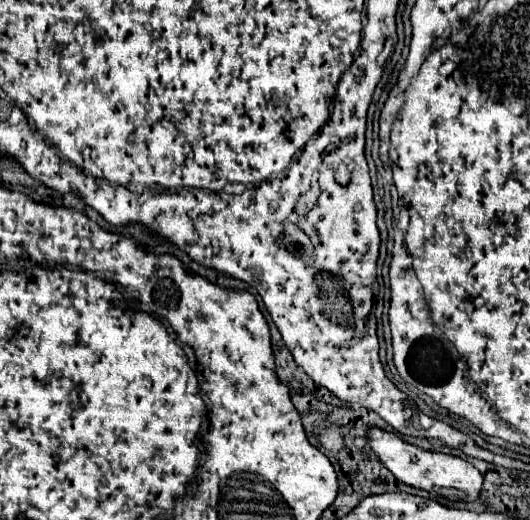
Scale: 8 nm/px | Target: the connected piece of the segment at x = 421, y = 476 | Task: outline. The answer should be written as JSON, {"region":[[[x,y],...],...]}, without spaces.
{"region":[[[377,426],[367,428],[367,442],[369,442],[371,452],[395,474],[395,478],[409,486],[427,490],[433,496],[443,496],[449,500],[475,500],[479,494],[483,476],[479,474],[479,470],[473,464],[465,462],[459,456],[455,458],[449,454],[435,454],[435,452],[423,450],[415,444],[401,440],[397,434],[381,430]]]}

